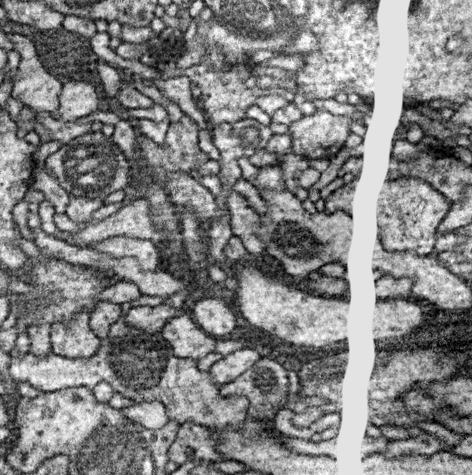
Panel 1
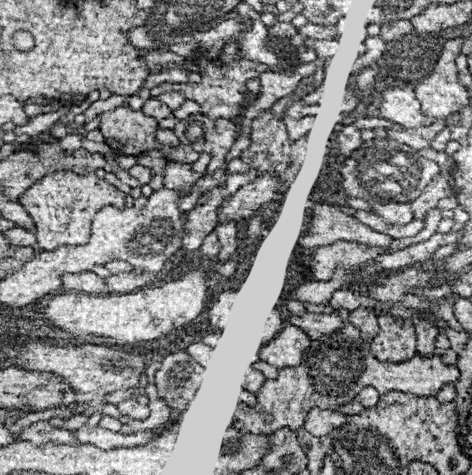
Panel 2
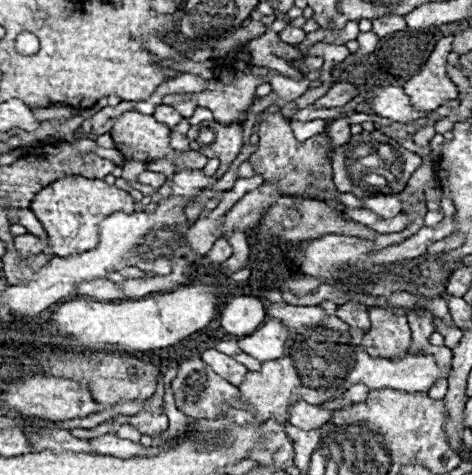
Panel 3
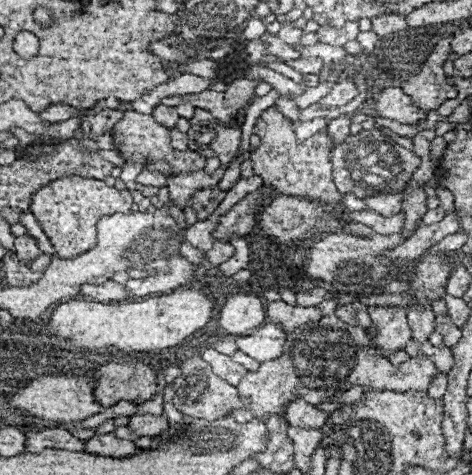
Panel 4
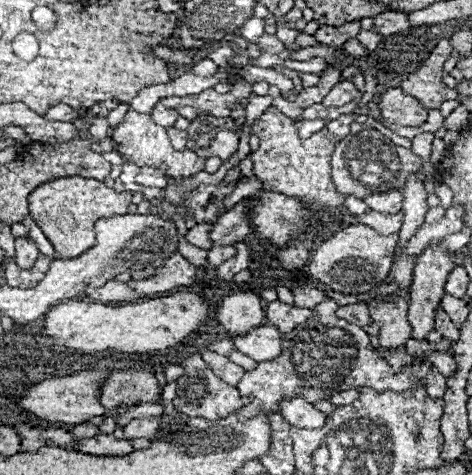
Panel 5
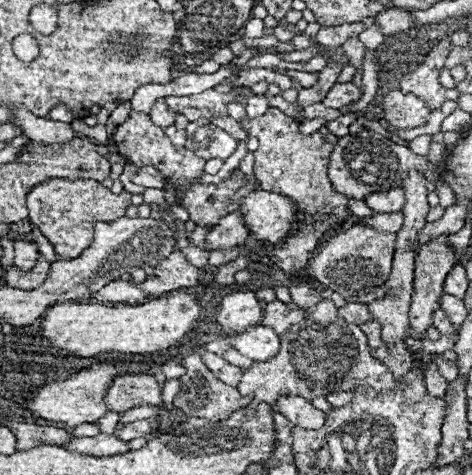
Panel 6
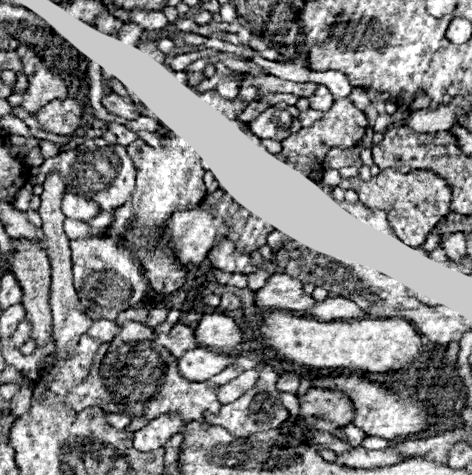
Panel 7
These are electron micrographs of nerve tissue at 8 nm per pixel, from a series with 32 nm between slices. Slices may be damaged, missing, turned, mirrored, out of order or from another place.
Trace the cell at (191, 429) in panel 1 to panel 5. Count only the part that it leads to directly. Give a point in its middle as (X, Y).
(280, 462)

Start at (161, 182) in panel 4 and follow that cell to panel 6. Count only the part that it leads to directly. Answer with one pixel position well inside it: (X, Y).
(149, 177)

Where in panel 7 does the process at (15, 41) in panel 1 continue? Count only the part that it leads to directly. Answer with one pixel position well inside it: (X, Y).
(43, 84)

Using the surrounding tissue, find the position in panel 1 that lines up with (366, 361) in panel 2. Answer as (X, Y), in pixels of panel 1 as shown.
(104, 355)

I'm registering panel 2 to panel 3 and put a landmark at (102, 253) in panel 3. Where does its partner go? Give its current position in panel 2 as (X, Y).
(92, 248)

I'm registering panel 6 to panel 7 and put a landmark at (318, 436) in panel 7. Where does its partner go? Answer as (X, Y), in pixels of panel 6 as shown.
(145, 425)

